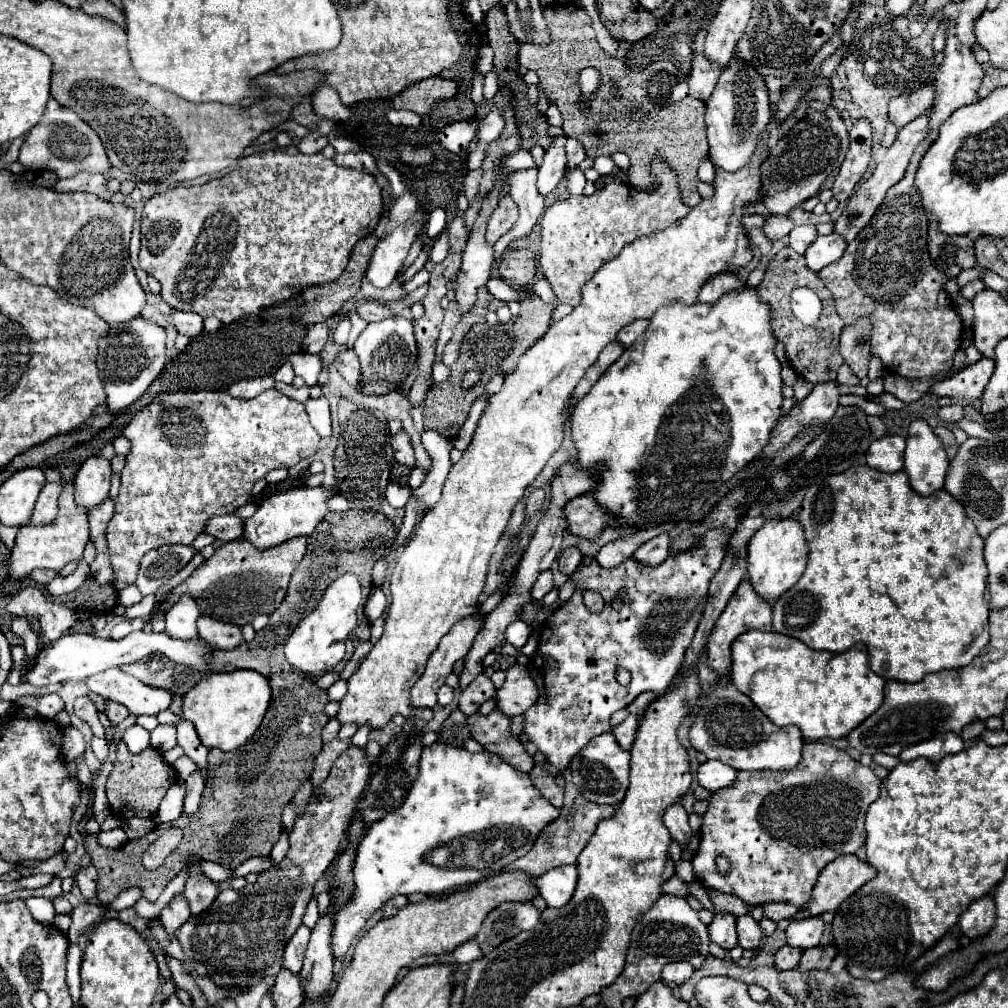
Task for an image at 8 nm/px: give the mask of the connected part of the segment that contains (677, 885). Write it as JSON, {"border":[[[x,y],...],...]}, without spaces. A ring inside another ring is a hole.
{"border":[[[671,877],[667,881],[667,885],[663,887],[663,893],[675,895],[675,897],[689,897],[689,885],[685,881],[681,881],[679,877]]]}

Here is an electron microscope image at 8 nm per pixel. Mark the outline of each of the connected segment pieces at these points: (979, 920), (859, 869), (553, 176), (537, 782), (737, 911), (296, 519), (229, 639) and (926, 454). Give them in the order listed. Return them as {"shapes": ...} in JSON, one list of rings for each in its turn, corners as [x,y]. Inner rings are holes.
{"shapes":[[[[985,895],[969,905],[969,909],[961,915],[959,927],[967,939],[977,939],[995,925],[995,903],[991,895]]],[[[841,855],[831,861],[819,875],[813,895],[807,903],[811,915],[835,911],[853,891],[875,877],[875,869],[869,863],[859,861],[855,855]]],[[[555,137],[551,147],[545,151],[545,159],[539,169],[539,179],[537,179],[537,191],[541,195],[549,195],[551,191],[555,191],[557,183],[561,181],[561,177],[567,171],[565,141],[567,141],[567,137]]],[[[535,765],[535,769],[529,775],[531,775],[533,785],[543,793],[543,797],[547,797],[553,805],[557,805],[561,809],[565,791],[563,791],[563,787],[557,785],[553,773],[547,767],[543,767],[543,765]]],[[[707,889],[707,895],[709,895],[711,901],[715,903],[715,909],[717,909],[717,911],[725,911],[725,913],[731,913],[731,915],[735,915],[735,917],[745,915],[745,913],[749,911],[747,903],[741,901],[741,899],[735,897],[735,895],[727,895],[727,893],[713,891],[713,889]]],[[[297,487],[291,491],[281,491],[267,497],[257,513],[251,519],[245,519],[245,533],[243,539],[253,543],[257,549],[269,549],[283,541],[289,541],[299,535],[311,535],[313,529],[325,519],[329,513],[327,501],[339,493],[339,487]]],[[[201,615],[197,621],[199,637],[209,641],[217,649],[235,649],[241,643],[241,629],[231,623],[213,621],[207,615]]],[[[913,421],[905,447],[905,473],[915,493],[927,497],[945,485],[949,459],[925,421]]]]}

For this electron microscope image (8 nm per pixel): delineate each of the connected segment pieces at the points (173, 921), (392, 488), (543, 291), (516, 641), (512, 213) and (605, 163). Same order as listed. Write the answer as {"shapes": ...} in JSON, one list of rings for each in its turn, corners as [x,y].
{"shapes":[[[[183,893],[175,895],[173,901],[165,905],[161,911],[161,923],[165,925],[169,935],[173,935],[173,929],[177,929],[177,925],[183,925],[189,917],[191,917],[191,911]]],[[[389,483],[387,489],[385,489],[385,497],[387,497],[391,507],[405,507],[407,499],[411,497],[411,489],[395,485],[395,483]]],[[[539,279],[537,283],[535,283],[535,289],[533,289],[545,303],[553,303],[553,305],[557,305],[557,299],[553,297],[553,291],[549,289],[549,285],[543,281],[543,279]]],[[[513,621],[507,627],[505,637],[507,637],[507,643],[511,643],[517,649],[521,649],[527,643],[527,639],[531,637],[531,627],[527,623],[523,623],[523,621]]],[[[509,193],[503,195],[501,205],[497,207],[497,213],[493,213],[493,221],[489,221],[489,229],[487,229],[489,243],[493,245],[501,235],[505,235],[515,225],[517,217],[519,217],[517,203],[511,199]]],[[[597,157],[593,169],[597,169],[601,175],[613,175],[619,171],[619,167],[615,165],[615,161],[611,157]]]]}

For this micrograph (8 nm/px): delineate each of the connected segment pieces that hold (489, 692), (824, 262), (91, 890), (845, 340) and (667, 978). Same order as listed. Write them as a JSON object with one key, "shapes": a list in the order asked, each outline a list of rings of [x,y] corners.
{"shapes":[[[[477,675],[459,695],[459,709],[465,715],[473,715],[479,711],[479,707],[489,701],[491,697],[495,697],[495,687],[491,683],[489,677],[485,675]]],[[[831,233],[827,237],[819,237],[807,251],[805,251],[805,259],[807,259],[807,267],[811,271],[821,271],[823,267],[835,263],[837,259],[843,257],[847,249],[847,241],[845,237]]],[[[89,865],[87,869],[81,869],[79,871],[79,889],[81,893],[87,897],[87,899],[95,899],[95,887],[97,887],[97,871],[93,869],[93,865]]],[[[855,321],[853,325],[843,329],[841,355],[859,379],[867,377],[867,365],[869,365],[869,323],[867,321]]],[[[679,961],[679,963],[669,963],[669,965],[665,965],[665,969],[663,969],[663,973],[661,973],[661,979],[663,979],[665,983],[681,985],[681,983],[685,983],[691,975],[693,975],[693,967],[691,967],[687,961]]]]}

